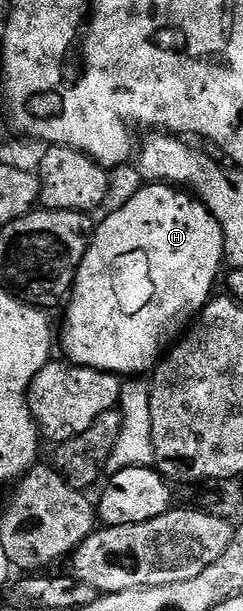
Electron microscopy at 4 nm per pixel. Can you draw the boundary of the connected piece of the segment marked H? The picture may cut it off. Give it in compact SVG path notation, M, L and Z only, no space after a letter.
M144 184L133 196L133 199L130 199L129 203L121 207L119 211L109 215L104 222L94 226L91 234L91 244L87 247L85 259L77 271L75 287L71 290L69 300L65 305L67 322L63 325L63 333L61 329L61 349L63 345L64 351L67 352L65 354L66 360L73 365L114 373L123 379L131 379L136 375L145 375L141 373L150 374L155 366L159 364L164 354L168 352L172 342L207 308L208 301L216 292L215 280L219 277L219 268L224 268L224 265L223 232L217 223L217 219L213 219L211 212L200 203L198 197L184 191L182 188L172 187L169 184Z

